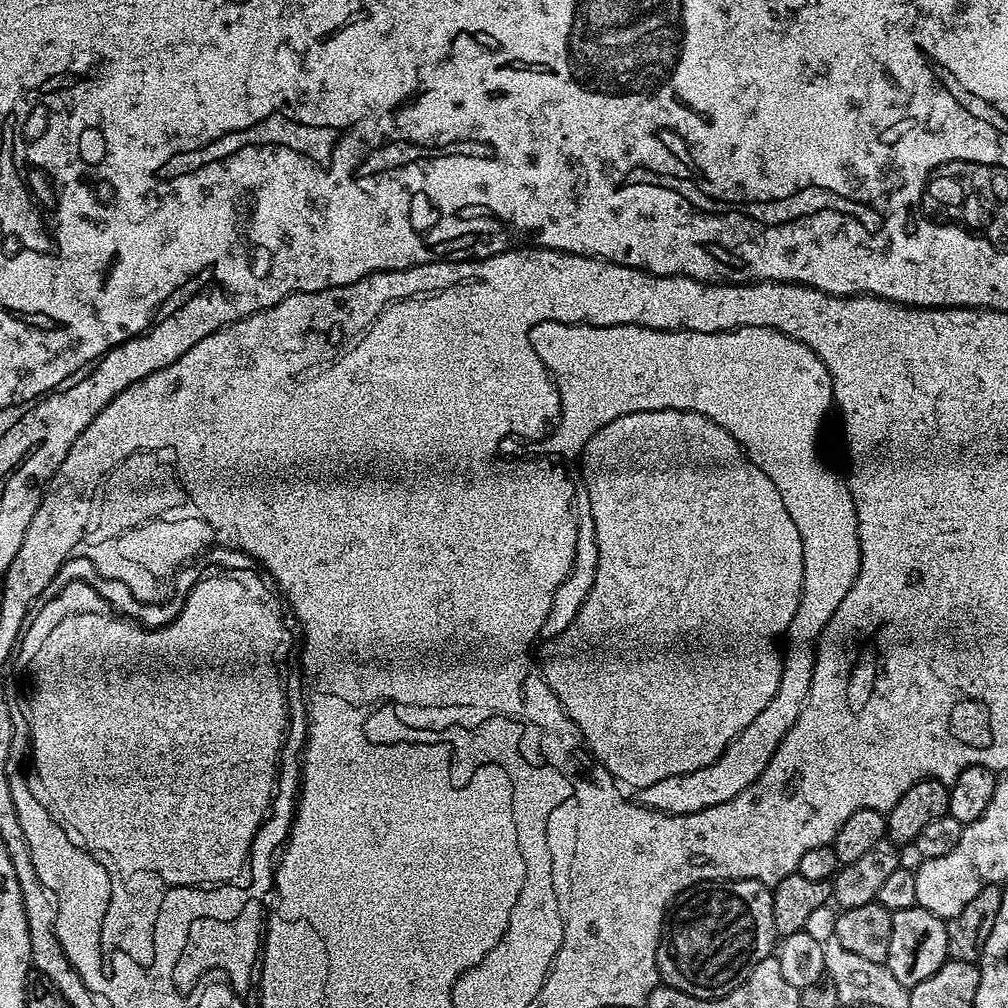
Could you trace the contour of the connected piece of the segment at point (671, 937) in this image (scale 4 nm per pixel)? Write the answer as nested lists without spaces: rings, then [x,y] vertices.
[[[709,880],[687,888],[672,903],[656,951],[656,965],[667,987],[713,1000],[742,986],[750,978],[750,970],[762,958],[773,955],[777,940],[769,885],[757,880]]]

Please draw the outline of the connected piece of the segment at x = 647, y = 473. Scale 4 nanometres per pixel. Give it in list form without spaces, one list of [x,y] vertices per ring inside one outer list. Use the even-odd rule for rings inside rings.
[[[667,408],[614,418],[614,422],[602,426],[602,430],[586,442],[578,460],[580,472],[584,475],[582,484],[589,491],[593,510],[598,548],[597,574],[581,609],[566,630],[539,645],[538,667],[565,714],[578,726],[580,737],[597,764],[602,765],[621,785],[629,784],[633,790],[639,790],[654,786],[654,782],[662,782],[662,778],[674,778],[712,764],[728,749],[728,743],[737,740],[742,730],[746,730],[746,726],[750,726],[750,722],[766,710],[766,702],[774,698],[782,659],[781,645],[776,643],[779,640],[781,643],[787,633],[804,589],[802,538],[798,538],[798,526],[794,526],[790,514],[786,514],[782,494],[778,494],[774,482],[770,482],[770,478],[766,478],[766,474],[750,462],[747,452],[729,432],[697,412]]]

